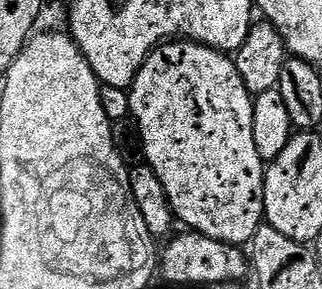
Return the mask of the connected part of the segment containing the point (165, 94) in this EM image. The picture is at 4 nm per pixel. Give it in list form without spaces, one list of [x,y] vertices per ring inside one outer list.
[[[167,42],[147,57],[135,75],[129,93],[142,155],[157,178],[161,178],[161,186],[165,186],[165,194],[178,223],[225,244],[250,245],[256,230],[265,220],[265,161],[257,154],[257,142],[253,142],[255,101],[245,82],[241,82],[234,59],[206,44]]]

